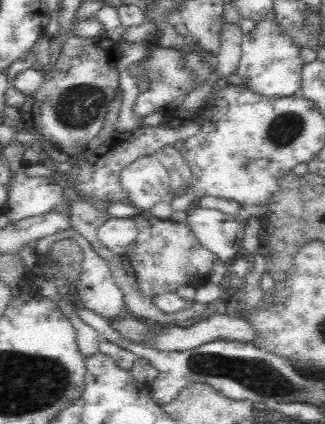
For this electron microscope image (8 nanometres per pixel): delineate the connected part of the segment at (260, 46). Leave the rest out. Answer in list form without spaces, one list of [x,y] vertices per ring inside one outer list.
[[[273,21],[257,23],[253,33],[244,36],[241,42],[242,57],[240,67],[228,81],[231,85],[244,86],[246,89],[268,99],[289,98],[299,94],[302,86],[304,61],[301,50],[279,29]]]

